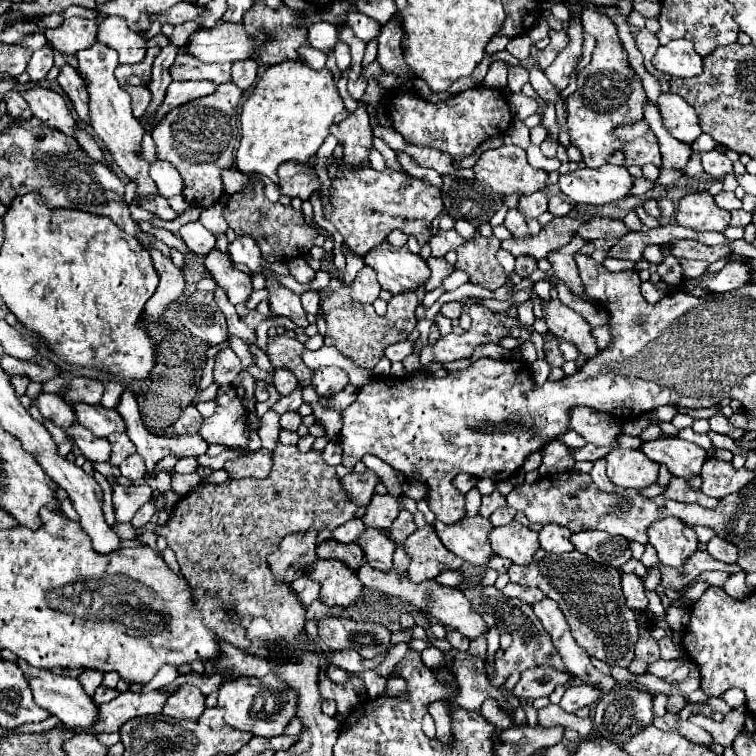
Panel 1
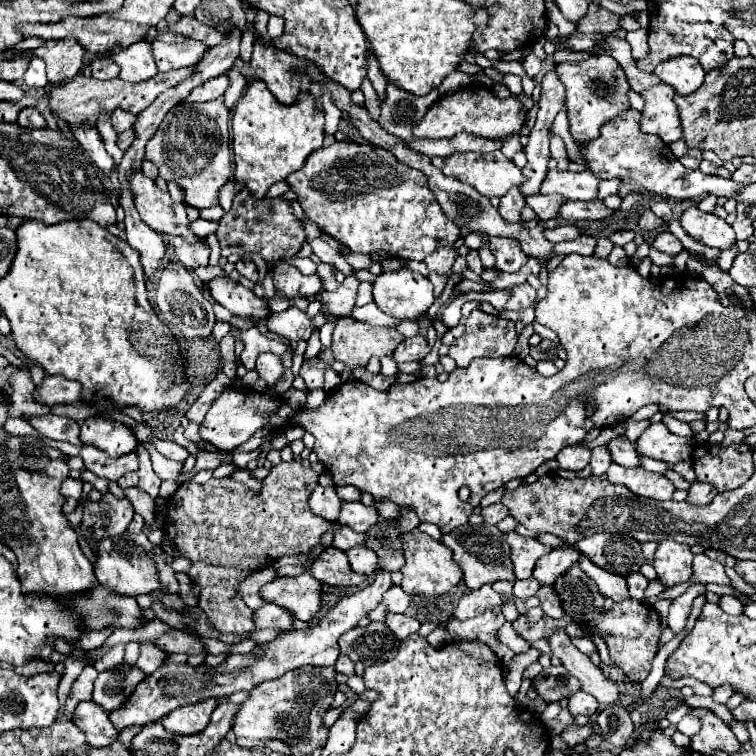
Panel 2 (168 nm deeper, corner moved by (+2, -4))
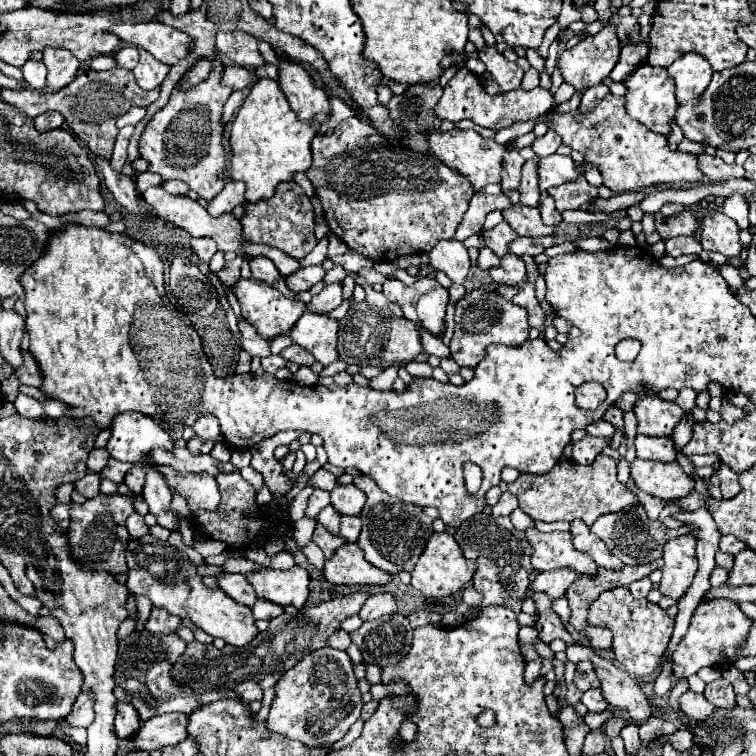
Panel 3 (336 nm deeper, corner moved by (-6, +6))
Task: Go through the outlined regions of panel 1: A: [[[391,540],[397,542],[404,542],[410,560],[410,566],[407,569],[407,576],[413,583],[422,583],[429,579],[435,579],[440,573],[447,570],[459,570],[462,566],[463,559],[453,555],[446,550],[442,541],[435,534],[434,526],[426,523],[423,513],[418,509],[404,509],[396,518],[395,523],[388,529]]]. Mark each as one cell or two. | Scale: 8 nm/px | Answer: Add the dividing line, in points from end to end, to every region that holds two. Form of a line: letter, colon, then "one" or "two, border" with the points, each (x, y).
A: two, border (410, 511), (414, 530), (404, 542)

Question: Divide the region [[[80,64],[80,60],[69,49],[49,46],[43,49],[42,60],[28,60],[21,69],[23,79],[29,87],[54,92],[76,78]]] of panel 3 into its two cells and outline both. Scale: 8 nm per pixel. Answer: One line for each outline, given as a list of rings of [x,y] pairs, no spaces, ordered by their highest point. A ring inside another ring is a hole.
[[[47,47],[43,49],[43,59],[46,65],[47,91],[58,91],[76,78],[80,69],[80,60],[72,55],[69,49]]]
[[[28,60],[21,67],[24,81],[29,87],[43,91],[47,80],[47,69],[43,61]]]

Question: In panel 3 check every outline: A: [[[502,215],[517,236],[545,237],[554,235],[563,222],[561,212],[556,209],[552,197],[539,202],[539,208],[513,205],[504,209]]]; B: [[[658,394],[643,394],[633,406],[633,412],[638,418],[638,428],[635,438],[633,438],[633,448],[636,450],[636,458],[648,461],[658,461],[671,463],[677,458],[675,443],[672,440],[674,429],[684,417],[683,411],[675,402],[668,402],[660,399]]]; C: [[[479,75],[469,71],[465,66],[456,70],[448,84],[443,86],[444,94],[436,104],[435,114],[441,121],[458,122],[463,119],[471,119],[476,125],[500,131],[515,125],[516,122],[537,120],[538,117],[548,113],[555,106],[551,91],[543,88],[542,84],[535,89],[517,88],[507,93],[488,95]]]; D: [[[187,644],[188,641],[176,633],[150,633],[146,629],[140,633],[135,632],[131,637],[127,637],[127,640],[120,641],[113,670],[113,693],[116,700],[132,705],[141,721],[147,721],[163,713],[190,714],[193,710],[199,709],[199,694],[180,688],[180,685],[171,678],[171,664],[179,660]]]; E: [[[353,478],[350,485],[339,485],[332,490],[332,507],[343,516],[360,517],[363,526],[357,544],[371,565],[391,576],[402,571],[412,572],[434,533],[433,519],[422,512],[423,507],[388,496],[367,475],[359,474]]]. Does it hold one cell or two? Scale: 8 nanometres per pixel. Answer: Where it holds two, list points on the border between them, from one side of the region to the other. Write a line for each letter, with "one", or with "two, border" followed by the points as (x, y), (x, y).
A: two, border (539, 208), (538, 212), (546, 224), (556, 224), (558, 226)
B: two, border (637, 434), (654, 436), (670, 438)
C: one
D: one
E: two, border (353, 481), (366, 495), (363, 509), (359, 515)

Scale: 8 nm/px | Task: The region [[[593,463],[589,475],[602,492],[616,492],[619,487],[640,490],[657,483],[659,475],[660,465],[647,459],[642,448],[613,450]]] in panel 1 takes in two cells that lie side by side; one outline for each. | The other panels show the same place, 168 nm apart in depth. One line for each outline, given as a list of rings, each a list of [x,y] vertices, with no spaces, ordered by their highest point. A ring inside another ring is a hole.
[[[642,448],[613,450],[604,457],[608,478],[619,487],[640,488],[657,483],[659,464],[646,458]]]
[[[604,458],[593,461],[594,467],[589,472],[590,478],[594,481],[598,490],[602,492],[616,492],[618,486],[610,482],[607,474],[607,467]]]

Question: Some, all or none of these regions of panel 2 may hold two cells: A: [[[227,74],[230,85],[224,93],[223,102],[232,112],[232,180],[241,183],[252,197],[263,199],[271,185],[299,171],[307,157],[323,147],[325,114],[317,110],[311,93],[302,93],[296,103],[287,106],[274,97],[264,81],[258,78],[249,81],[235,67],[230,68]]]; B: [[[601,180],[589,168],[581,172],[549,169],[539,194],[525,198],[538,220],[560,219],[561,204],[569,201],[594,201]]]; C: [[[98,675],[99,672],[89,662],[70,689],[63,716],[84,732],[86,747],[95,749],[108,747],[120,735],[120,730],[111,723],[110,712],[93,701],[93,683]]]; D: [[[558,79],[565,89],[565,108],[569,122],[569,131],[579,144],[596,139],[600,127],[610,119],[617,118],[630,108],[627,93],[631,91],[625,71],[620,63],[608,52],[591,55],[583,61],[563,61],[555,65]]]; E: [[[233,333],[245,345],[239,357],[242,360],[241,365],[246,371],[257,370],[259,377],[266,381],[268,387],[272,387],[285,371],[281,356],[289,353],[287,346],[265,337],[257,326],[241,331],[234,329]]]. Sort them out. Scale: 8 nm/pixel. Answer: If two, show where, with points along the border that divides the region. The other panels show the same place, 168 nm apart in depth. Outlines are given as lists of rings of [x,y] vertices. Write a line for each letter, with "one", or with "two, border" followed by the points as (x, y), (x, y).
A: two, border (250, 81), (232, 108), (232, 112)
B: two, border (539, 194), (557, 193), (566, 200)
C: two, border (92, 700), (80, 702), (75, 707), (71, 719)
D: one
E: two, border (280, 357), (272, 352), (264, 351), (255, 359), (255, 369)

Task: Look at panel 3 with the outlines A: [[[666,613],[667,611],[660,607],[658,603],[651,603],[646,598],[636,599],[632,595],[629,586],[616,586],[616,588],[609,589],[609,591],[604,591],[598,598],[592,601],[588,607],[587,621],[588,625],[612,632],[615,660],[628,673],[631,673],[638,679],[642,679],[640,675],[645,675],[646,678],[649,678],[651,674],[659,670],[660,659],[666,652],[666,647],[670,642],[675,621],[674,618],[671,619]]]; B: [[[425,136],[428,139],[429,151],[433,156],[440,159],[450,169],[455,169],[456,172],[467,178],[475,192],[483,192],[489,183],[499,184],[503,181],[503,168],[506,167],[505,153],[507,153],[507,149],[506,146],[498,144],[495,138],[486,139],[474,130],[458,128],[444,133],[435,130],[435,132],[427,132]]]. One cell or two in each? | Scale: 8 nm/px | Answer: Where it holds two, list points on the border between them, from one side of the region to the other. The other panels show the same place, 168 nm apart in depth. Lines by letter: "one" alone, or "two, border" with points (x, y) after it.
A: one
B: one

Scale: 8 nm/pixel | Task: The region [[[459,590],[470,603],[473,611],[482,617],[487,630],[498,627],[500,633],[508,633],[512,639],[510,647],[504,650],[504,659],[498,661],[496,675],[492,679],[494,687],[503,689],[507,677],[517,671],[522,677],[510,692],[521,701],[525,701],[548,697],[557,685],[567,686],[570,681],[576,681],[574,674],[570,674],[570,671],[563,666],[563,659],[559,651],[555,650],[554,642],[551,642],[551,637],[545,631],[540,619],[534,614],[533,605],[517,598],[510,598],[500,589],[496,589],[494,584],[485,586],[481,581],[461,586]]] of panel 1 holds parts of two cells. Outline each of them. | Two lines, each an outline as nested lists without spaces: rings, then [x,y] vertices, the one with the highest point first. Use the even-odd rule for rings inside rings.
[[[481,581],[461,586],[459,590],[470,603],[473,611],[482,617],[487,630],[498,627],[500,633],[508,633],[512,639],[510,647],[504,650],[504,659],[498,661],[496,675],[492,679],[494,687],[503,689],[507,677],[515,671],[522,674],[523,671],[529,671],[530,668],[540,666],[557,668],[557,671],[568,674],[569,682],[576,681],[574,674],[570,674],[570,671],[563,666],[563,659],[559,651],[555,650],[554,642],[551,642],[551,637],[545,631],[540,619],[534,614],[533,605],[524,603],[517,598],[510,598],[510,596],[504,595],[500,589],[496,589],[494,584],[485,586]]]
[[[534,667],[523,671],[520,681],[510,691],[521,701],[548,697],[557,685],[567,686],[569,676],[566,672],[557,671],[552,667]]]

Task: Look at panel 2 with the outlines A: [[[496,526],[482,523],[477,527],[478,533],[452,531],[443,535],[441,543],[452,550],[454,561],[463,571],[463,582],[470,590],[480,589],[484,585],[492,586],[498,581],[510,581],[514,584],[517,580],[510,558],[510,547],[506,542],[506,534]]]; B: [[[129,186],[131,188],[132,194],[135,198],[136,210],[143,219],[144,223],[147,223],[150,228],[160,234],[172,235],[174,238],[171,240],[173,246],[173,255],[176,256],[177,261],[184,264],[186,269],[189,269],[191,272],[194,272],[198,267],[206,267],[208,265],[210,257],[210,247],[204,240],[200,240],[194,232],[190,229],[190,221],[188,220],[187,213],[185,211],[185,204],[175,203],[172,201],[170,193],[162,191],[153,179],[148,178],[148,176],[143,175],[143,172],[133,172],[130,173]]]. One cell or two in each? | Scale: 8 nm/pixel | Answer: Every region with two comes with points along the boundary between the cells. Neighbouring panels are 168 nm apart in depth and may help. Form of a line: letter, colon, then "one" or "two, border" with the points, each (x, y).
A: one
B: two, border (173, 236), (180, 236), (191, 243), (201, 240)

